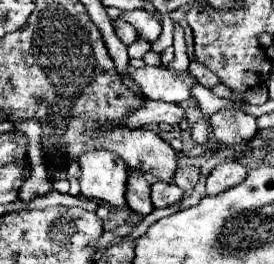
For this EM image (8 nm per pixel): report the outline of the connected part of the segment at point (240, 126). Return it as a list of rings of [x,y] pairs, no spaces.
[[[236,101],[234,107],[226,107],[216,111],[210,117],[210,125],[218,143],[236,145],[250,141],[256,133],[256,117],[250,117],[242,111],[242,101]]]

